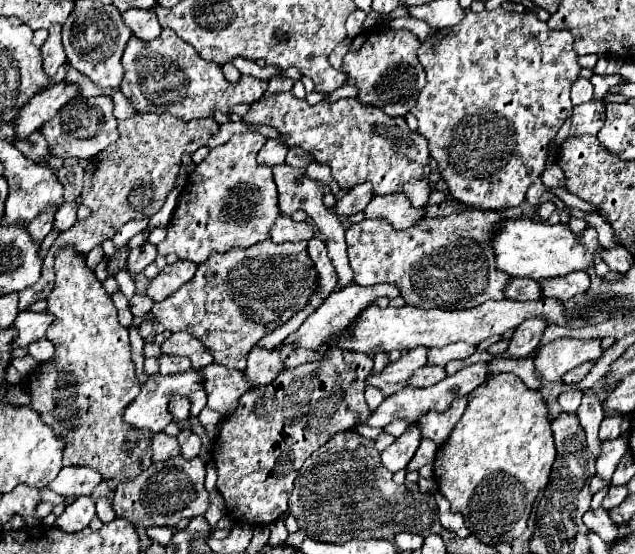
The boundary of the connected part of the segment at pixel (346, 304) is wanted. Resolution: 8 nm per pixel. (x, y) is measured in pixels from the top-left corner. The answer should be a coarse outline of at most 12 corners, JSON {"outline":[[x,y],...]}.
{"outline":[[387,283],[333,291],[281,345],[319,351],[377,297]]}

